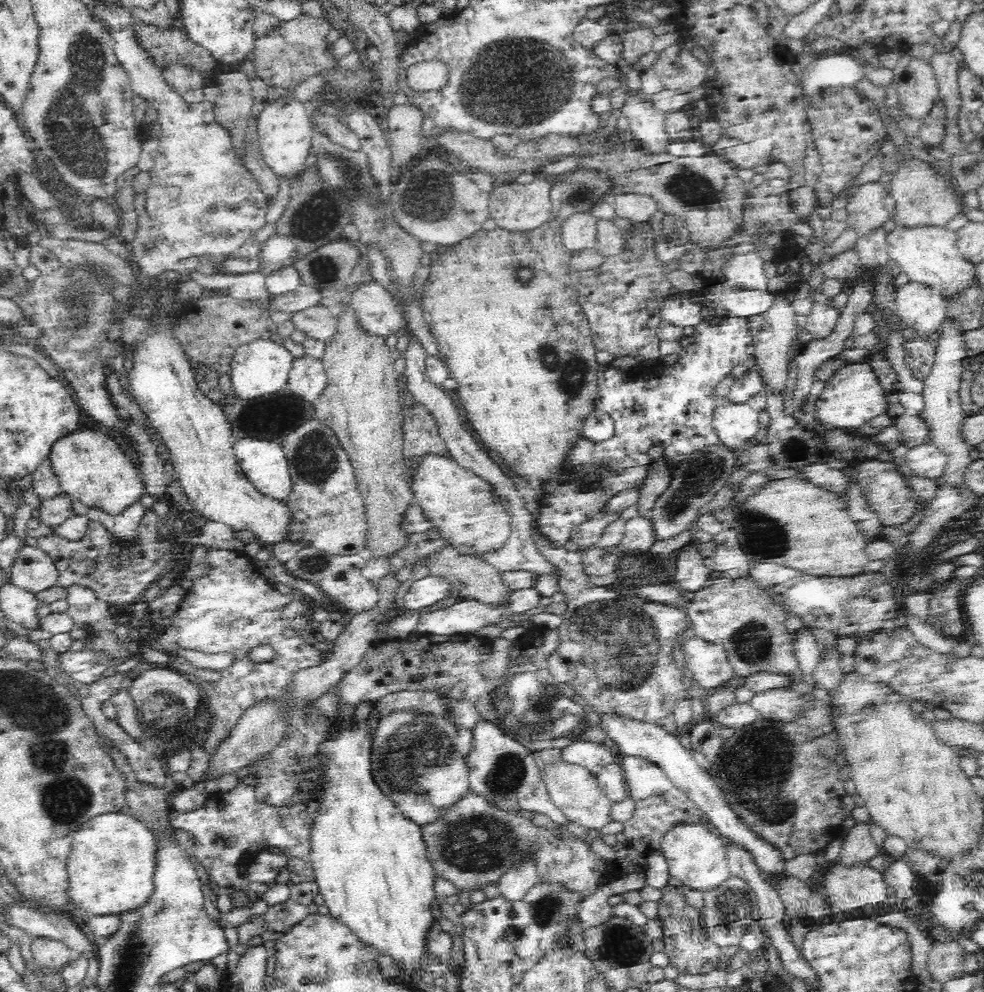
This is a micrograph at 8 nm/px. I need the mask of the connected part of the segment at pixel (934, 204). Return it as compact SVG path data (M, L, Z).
M912 157L899 165L888 185L895 199L895 226L898 228L944 228L961 212L959 202L946 190L944 179L928 162Z

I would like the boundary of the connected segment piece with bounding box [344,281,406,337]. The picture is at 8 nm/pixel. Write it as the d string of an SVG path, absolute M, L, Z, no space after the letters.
M375 281L360 285L344 304L356 310L360 325L370 334L389 337L406 324L391 292Z

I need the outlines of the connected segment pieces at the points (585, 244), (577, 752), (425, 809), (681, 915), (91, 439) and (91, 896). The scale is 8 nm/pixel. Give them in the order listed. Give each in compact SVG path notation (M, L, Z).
M588 212L570 216L561 225L563 245L568 253L574 254L596 248L598 242L598 218Z
M572 742L570 746L562 748L562 756L565 762L578 764L597 776L602 768L614 763L612 754L607 743L600 744L594 742Z
M394 711L379 720L372 734L371 772L378 789L396 804L397 810L420 827L435 824L469 792L469 767L465 756L456 751L458 727L449 718L419 713Z
M669 884L662 888L663 898L657 902L657 918L662 922L662 951L668 956L668 964L675 966L679 974L706 974L717 968L724 954L707 939L706 931L699 921L699 914L687 904L685 892L686 888Z
M88 428L69 433L54 444L48 456L54 473L59 478L59 488L86 508L97 508L110 516L120 516L142 500L146 494L140 469L116 440Z
M109 813L98 816L73 834L67 854L68 895L89 916L121 916L150 902L157 868L155 836L131 815Z

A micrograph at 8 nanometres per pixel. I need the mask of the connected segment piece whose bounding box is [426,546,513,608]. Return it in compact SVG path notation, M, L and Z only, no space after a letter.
M448 546L430 554L426 558L426 565L430 575L445 578L451 584L459 599L477 600L486 606L497 608L510 606L510 594L513 590L502 582L497 569L484 559L463 556L458 550Z

